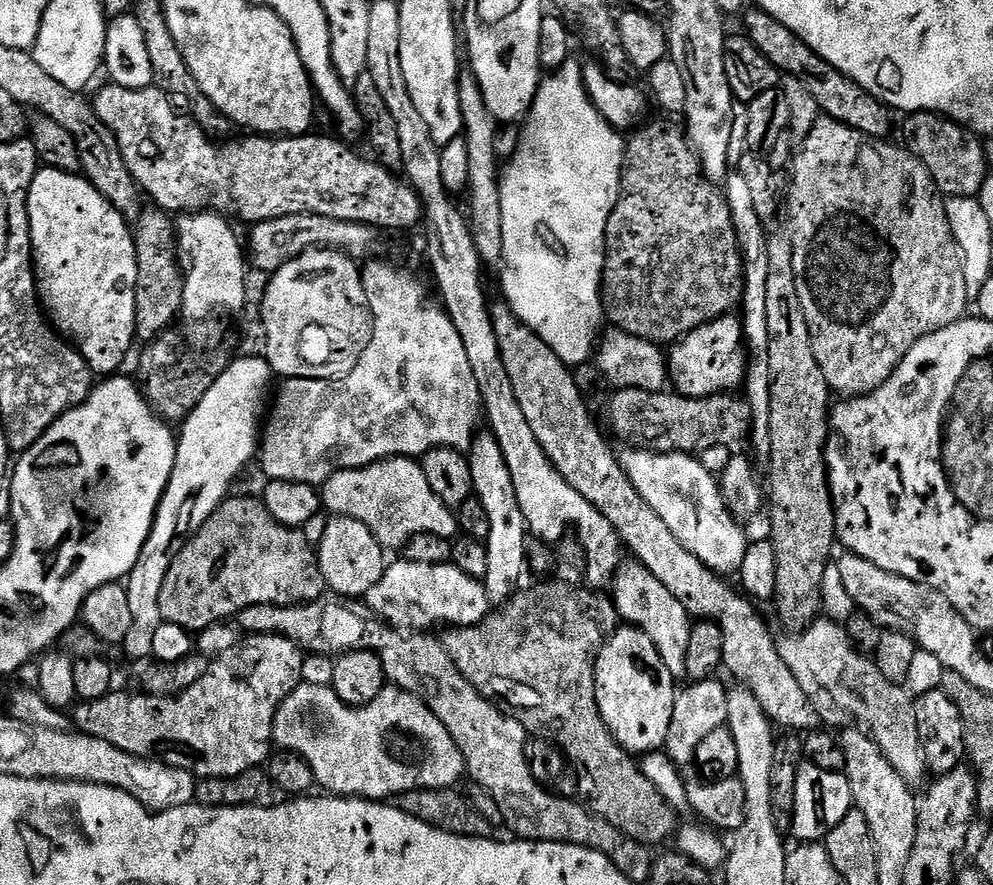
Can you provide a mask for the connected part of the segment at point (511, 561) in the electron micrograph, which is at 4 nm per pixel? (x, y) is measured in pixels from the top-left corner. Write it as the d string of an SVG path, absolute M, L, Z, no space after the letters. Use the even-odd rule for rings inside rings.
M484 430L473 440L466 453L470 474L472 475L472 491L475 499L482 502L486 514L490 518L490 534L487 538L486 574L482 581L489 601L499 606L516 595L521 587L520 579L524 576L524 564L529 563L530 533L528 523L522 514L522 506L518 506L518 494L514 490L514 478L510 478L510 466L506 466L506 458L502 454L502 446L492 437L491 431Z

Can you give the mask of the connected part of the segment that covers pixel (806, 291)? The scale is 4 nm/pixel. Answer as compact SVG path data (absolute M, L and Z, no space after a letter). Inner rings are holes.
M822 118L817 124L812 125L810 134L805 140L799 141L791 157L793 160L792 181L788 184L788 228L792 231L790 259L796 279L796 293L806 318L814 358L818 358L818 366L822 366L822 374L829 389L833 393L841 392L841 397L844 398L866 396L886 383L890 374L902 362L902 358L906 358L908 351L923 336L929 336L932 332L957 324L958 321L965 319L967 312L964 311L970 308L970 293L963 278L961 249L956 244L954 234L951 233L945 197L936 189L936 184L930 178L926 166L922 166L918 158L914 158L907 148L903 146L895 148L888 143L884 140L873 140L871 136L863 136L858 130L837 120Z

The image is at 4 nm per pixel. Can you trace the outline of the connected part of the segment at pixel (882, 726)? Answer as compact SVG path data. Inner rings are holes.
M817 618L807 628L797 631L795 634L784 635L788 636L781 639L779 637L778 640L782 662L786 662L790 674L794 674L798 686L802 686L802 690L816 705L821 717L827 723L829 720L832 724L844 726L849 723L847 720L853 716L857 720L855 723L871 736L873 742L881 748L882 754L889 760L890 765L894 766L894 770L901 775L901 778L909 786L916 786L916 783L926 776L928 763L924 757L922 742L918 738L918 726L912 709L913 697L909 696L901 685L887 680L878 670L876 663L869 657L856 651L850 642L847 631L833 620Z

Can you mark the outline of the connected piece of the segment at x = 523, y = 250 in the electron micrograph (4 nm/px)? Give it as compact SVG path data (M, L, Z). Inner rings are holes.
M567 62L554 74L548 74L541 79L540 88L536 91L536 97L528 115L523 121L524 129L520 132L520 141L516 144L516 153L508 164L508 169L503 169L500 177L500 205L502 206L502 246L504 247L504 259L502 269L504 273L500 276L500 284L504 287L503 299L512 305L512 312L522 321L527 328L534 330L563 364L575 366L577 364L589 363L594 352L594 345L601 335L602 327L606 317L604 314L604 301L600 298L600 290L604 283L604 239L606 238L606 226L610 214L620 197L620 171L624 169L624 150L626 140L617 129L612 128L598 114L594 102L588 96L584 85L581 65L574 62Z

